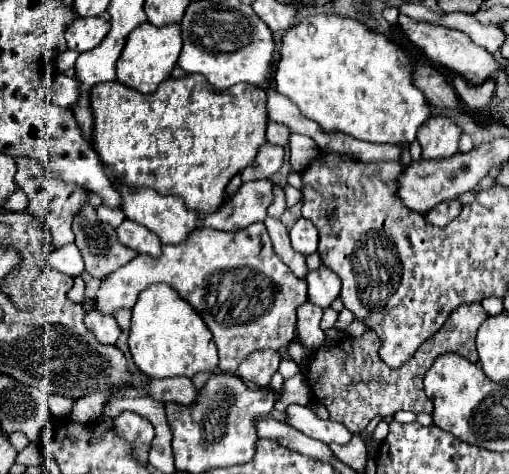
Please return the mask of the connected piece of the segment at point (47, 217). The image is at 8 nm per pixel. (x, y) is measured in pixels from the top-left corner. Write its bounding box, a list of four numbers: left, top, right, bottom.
[16,160,88,248]

